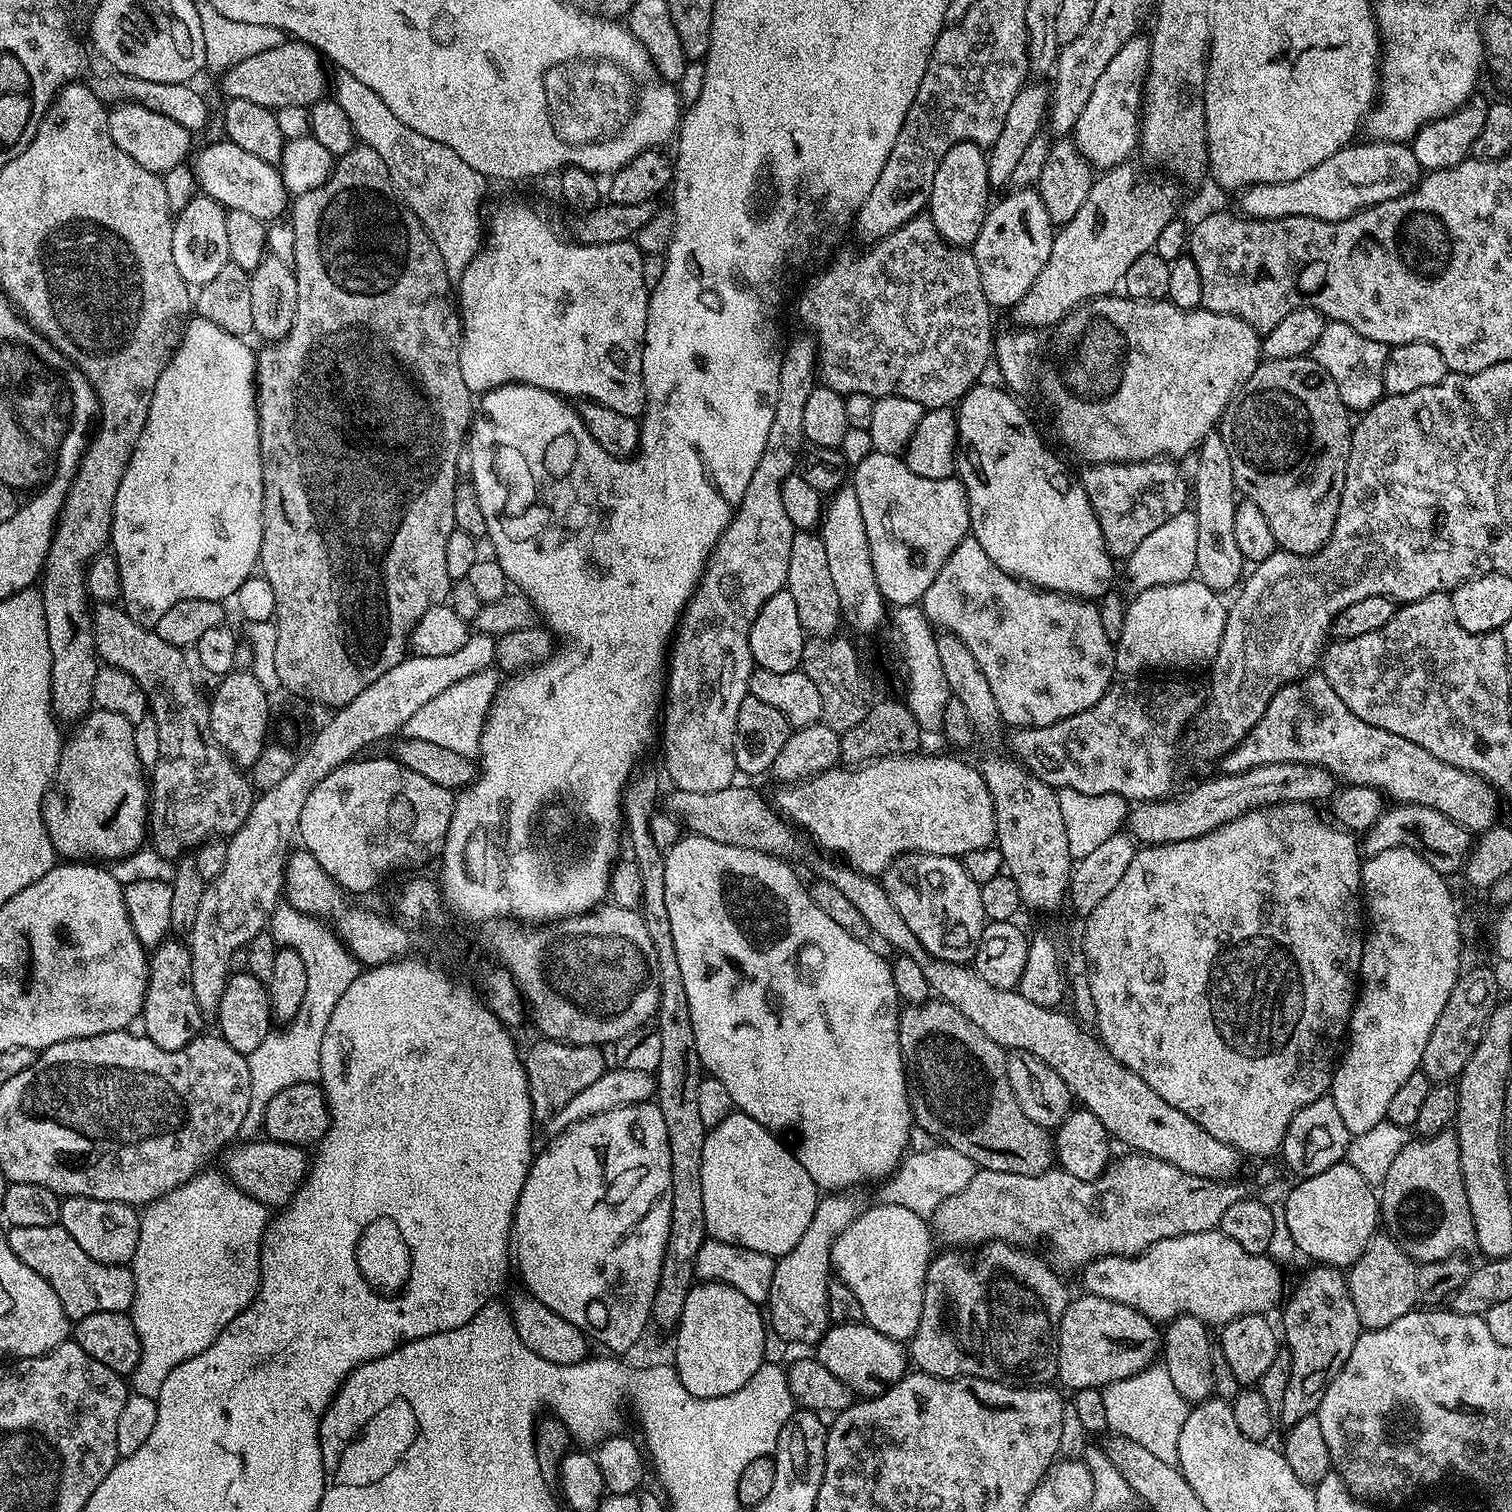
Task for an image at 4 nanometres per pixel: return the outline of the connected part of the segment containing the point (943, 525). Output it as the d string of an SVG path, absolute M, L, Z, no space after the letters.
M875 450L869 451L869 453L869 456L864 456L860 460L860 484L858 483L858 491L860 494L862 518L866 522L866 538L868 539L868 549L870 550L870 558L874 566L874 578L878 582L878 590L884 595L885 601L889 605L919 605L923 601L926 590L930 590L930 582L934 582L934 578L938 578L938 570L942 570L942 566L948 561L948 555L963 542L965 536L969 535L970 514L968 513L968 495L964 489L963 482L955 475L950 478L942 478L941 480L922 478L920 475L914 474L914 470L910 470L900 456L882 454Z

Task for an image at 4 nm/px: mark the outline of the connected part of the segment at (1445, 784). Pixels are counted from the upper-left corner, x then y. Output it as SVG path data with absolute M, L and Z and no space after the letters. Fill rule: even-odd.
M1309 674L1293 684L1280 687L1274 698L1270 698L1270 706L1266 706L1264 717L1249 730L1247 738L1227 753L1223 760L1223 771L1228 774L1245 772L1267 764L1317 764L1345 785L1377 788L1392 802L1428 806L1473 834L1484 832L1497 823L1498 793L1491 784L1487 784L1481 776L1458 770L1458 766L1450 766L1434 758L1434 754L1422 750L1422 746L1406 742L1406 738L1398 738L1398 734L1390 734L1390 730L1382 730L1378 726L1370 726L1370 722L1362 722L1362 718L1358 718L1358 714L1349 710L1346 702L1342 702L1342 698L1334 694L1330 682L1326 682L1323 674Z

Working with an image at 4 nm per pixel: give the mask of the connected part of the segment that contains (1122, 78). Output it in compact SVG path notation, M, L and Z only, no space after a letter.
M1147 35L1131 36L1114 54L1111 62L1106 62L1106 70L1098 77L1098 83L1090 94L1090 102L1082 109L1074 129L1074 143L1077 150L1088 159L1096 170L1107 170L1125 163L1128 156L1138 148L1140 118L1144 102L1144 79L1148 73Z

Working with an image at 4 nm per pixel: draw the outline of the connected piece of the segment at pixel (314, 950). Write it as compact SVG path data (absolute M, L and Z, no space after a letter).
M280 906L272 915L270 931L279 947L293 948L301 955L306 965L306 998L302 998L298 1014L287 1021L285 1028L288 1029L285 1032L269 1032L262 1046L247 1057L250 1066L250 1110L240 1131L248 1138L255 1137L263 1129L264 1111L274 1094L295 1084L319 1081L322 1034L326 1034L326 1024L330 1022L330 1014L334 1014L334 1006L338 1006L338 1000L346 994L350 982L354 982L362 970L360 961L344 947L331 927L317 917L302 914L291 906Z

